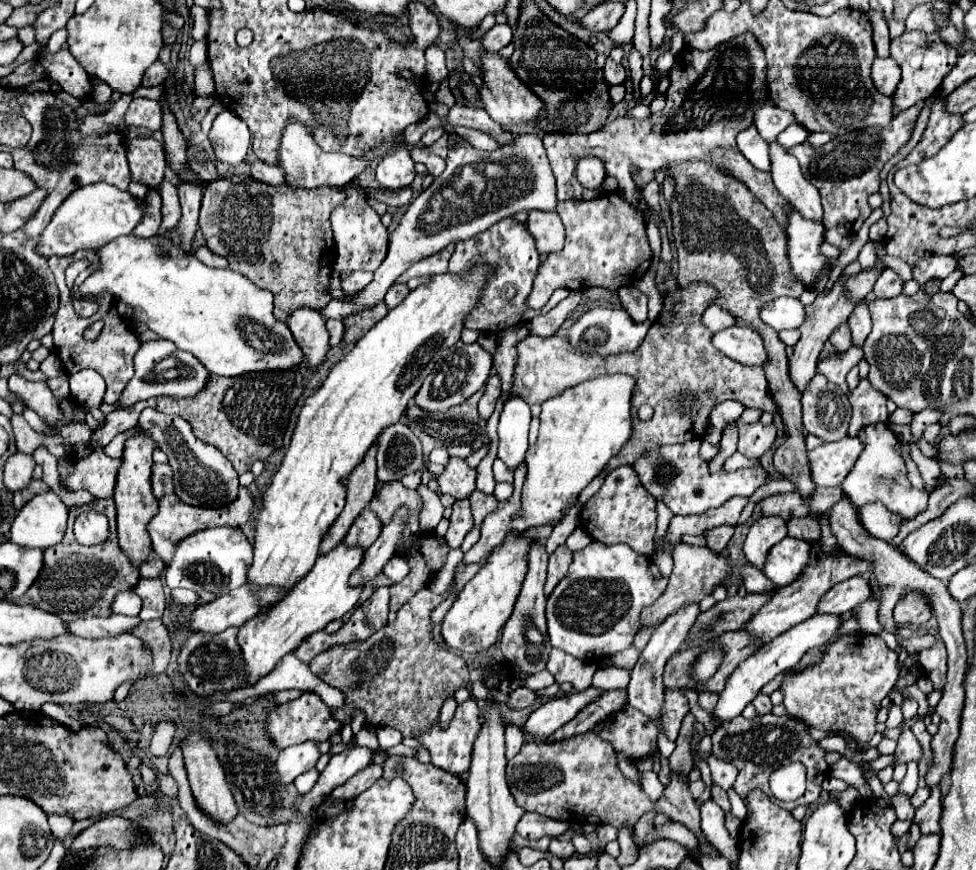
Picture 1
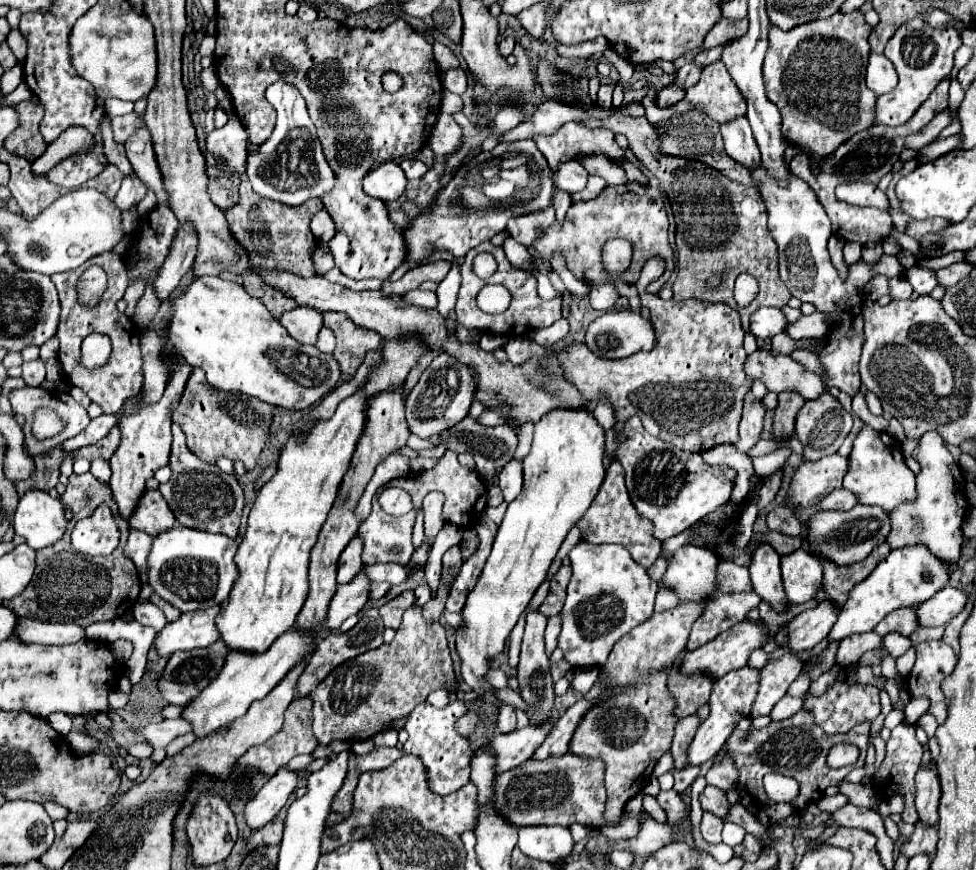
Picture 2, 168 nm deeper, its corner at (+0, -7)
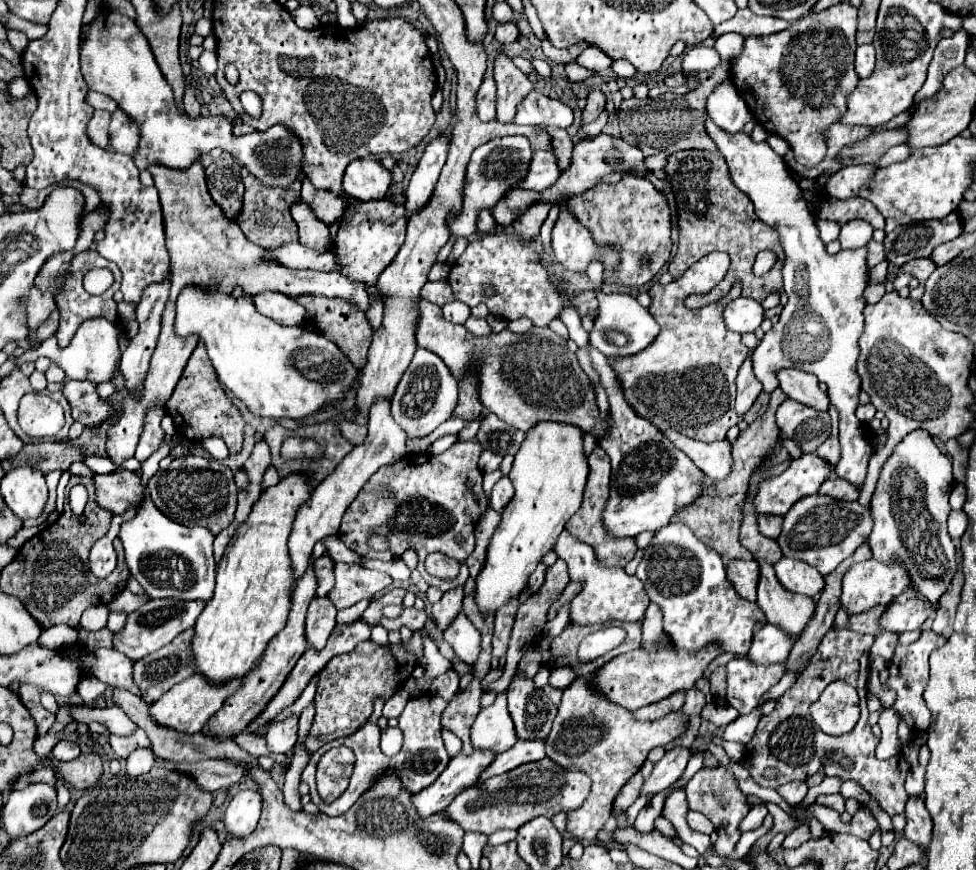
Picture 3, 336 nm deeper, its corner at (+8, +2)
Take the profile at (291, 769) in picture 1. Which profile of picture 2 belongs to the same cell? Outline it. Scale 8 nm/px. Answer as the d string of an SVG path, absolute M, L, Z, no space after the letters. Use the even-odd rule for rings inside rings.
M279 767L279 771L267 781L267 785L245 805L245 821L251 829L261 829L287 803L289 795L297 789L299 773L289 767Z

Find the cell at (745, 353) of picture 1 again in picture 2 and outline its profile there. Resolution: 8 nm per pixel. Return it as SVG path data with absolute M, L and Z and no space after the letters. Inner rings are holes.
M757 349L743 363L743 371L749 379L759 379L769 391L797 391L805 399L817 399L825 389L821 379L807 371L801 363L787 355L771 355L771 351Z

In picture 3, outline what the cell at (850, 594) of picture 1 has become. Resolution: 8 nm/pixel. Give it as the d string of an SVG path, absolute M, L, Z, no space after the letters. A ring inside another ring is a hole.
M765 624L761 630L753 634L751 650L747 652L747 658L753 664L763 664L763 666L779 664L789 656L793 642L795 642L795 636L783 634L779 626Z

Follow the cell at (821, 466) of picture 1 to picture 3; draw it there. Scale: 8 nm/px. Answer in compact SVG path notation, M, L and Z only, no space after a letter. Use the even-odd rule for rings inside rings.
M803 454L801 458L793 460L791 466L781 476L775 476L775 478L759 484L759 490L753 498L755 512L765 514L765 516L785 516L797 500L811 496L811 494L817 494L819 486L827 480L829 472L831 472L831 466L827 462L823 462L817 454Z

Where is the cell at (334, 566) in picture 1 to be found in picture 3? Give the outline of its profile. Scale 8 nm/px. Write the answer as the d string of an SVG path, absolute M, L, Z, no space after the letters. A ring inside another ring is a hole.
M193 674L191 678L187 678L185 682L173 686L169 692L165 692L155 704L149 706L149 714L151 720L163 728L173 728L173 730L181 730L185 734L195 734L201 732L203 726L209 722L209 718L223 706L223 702L227 700L227 696L231 696L237 688L241 686L241 682L229 682L227 686L211 686L203 680L203 676L199 678L199 674Z

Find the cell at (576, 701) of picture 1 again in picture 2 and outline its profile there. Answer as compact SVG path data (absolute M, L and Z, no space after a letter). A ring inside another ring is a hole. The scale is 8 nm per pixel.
M543 721L541 725L527 725L525 729L515 729L507 735L495 735L491 739L491 749L497 755L497 773L513 769L523 761L531 759L539 743L553 731L555 721Z

